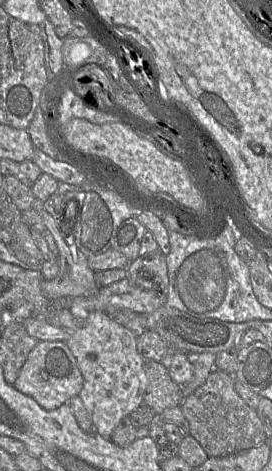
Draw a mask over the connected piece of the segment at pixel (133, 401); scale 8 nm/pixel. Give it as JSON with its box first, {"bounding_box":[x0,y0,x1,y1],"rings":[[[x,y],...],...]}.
{"bounding_box":[65,311,148,439],"rings":[[[104,311],[90,312],[77,329],[66,332],[68,338],[65,343],[76,358],[77,366],[83,376],[83,387],[78,395],[91,416],[95,432],[105,439],[111,439],[112,432],[120,420],[129,416],[143,403],[148,387],[145,359],[137,349],[137,334],[116,322]]]}

